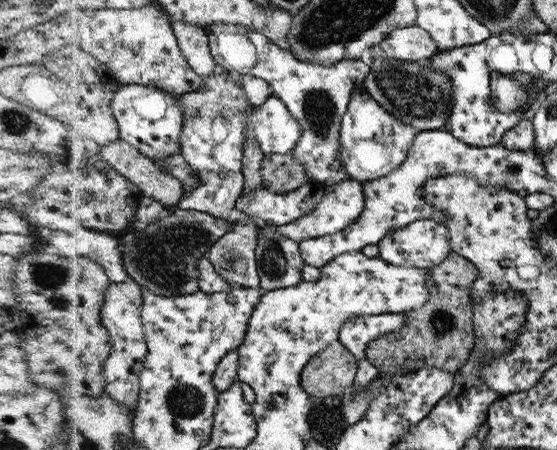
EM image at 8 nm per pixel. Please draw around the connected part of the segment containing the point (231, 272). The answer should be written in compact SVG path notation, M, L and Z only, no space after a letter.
M248 213L241 214L238 221L233 222L233 229L222 237L220 241L210 249L208 257L218 269L218 273L222 274L228 282L234 283L237 286L245 287L261 287L262 278L258 272L257 249L260 243L260 232L262 226L266 226L268 222L260 218L252 217Z

